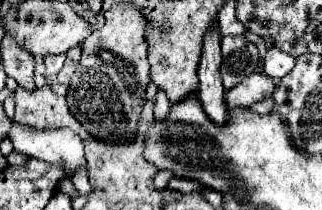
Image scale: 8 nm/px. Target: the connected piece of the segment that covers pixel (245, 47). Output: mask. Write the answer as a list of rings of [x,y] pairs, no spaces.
[[[221,37],[221,75],[223,75],[223,87],[231,89],[239,85],[247,75],[253,73],[259,53],[257,47],[245,39],[245,37]]]

